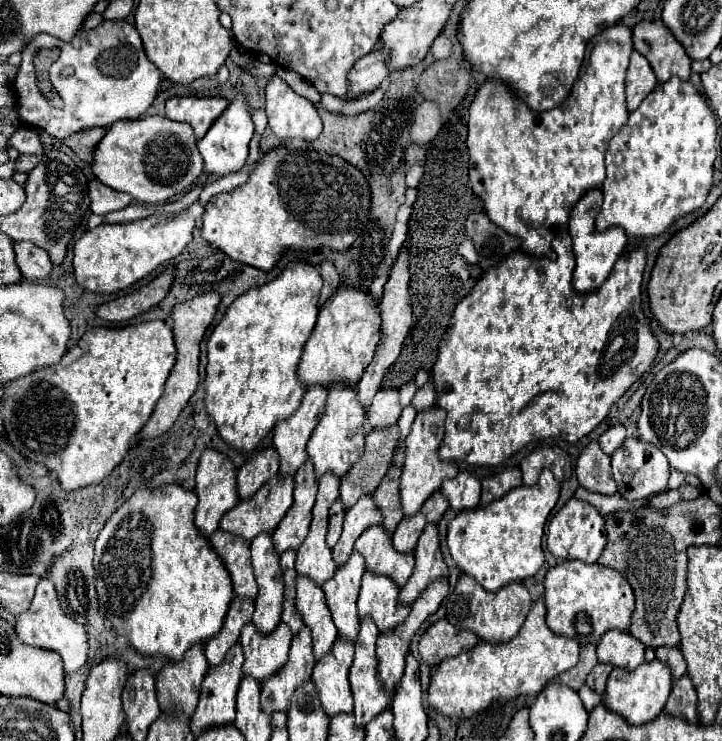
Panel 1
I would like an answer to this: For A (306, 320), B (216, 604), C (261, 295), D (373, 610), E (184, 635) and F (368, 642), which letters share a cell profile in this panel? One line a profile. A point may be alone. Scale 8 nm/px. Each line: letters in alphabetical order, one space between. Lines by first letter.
A C
B E
D
F

